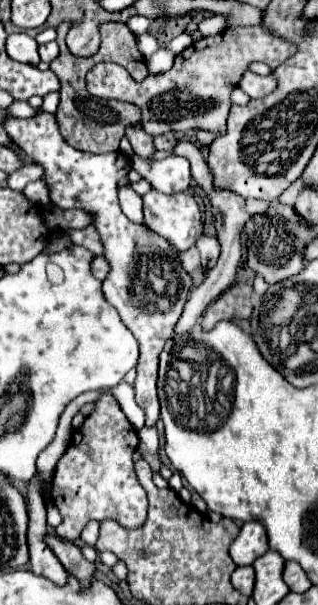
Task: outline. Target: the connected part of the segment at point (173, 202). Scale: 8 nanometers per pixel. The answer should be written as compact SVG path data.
M156 189L144 197L144 223L166 237L178 251L190 249L202 235L200 209L192 193L164 195Z

